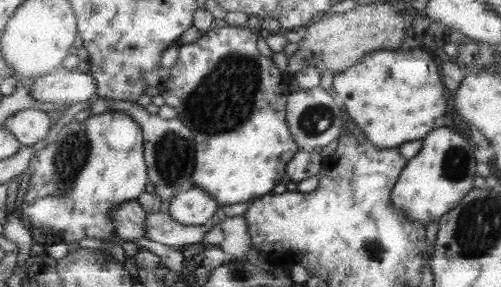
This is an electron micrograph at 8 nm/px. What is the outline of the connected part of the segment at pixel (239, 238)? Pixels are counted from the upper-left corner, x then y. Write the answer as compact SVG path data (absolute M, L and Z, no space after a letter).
M241 216L226 217L217 224L209 224L201 242L204 247L212 245L219 247L226 255L226 260L234 260L241 264L248 264L247 252L252 249L245 219Z

